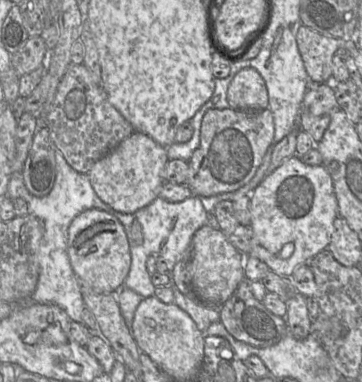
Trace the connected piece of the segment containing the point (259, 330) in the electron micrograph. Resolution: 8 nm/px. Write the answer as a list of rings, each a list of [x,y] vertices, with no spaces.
[[[244,279],[232,296],[219,308],[220,322],[236,340],[257,348],[270,347],[288,334],[288,327],[285,318],[274,315],[255,299],[250,288],[251,282]]]

